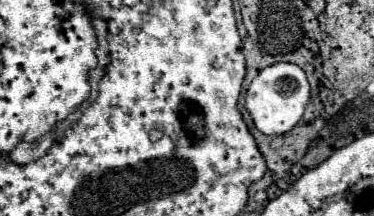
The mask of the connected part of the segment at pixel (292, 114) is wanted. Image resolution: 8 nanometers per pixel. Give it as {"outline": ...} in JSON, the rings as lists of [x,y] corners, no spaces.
{"outline":[[[275,63],[265,67],[249,85],[245,93],[245,109],[249,111],[255,127],[265,135],[283,135],[291,131],[301,119],[309,103],[309,83],[301,67],[293,63]]]}

